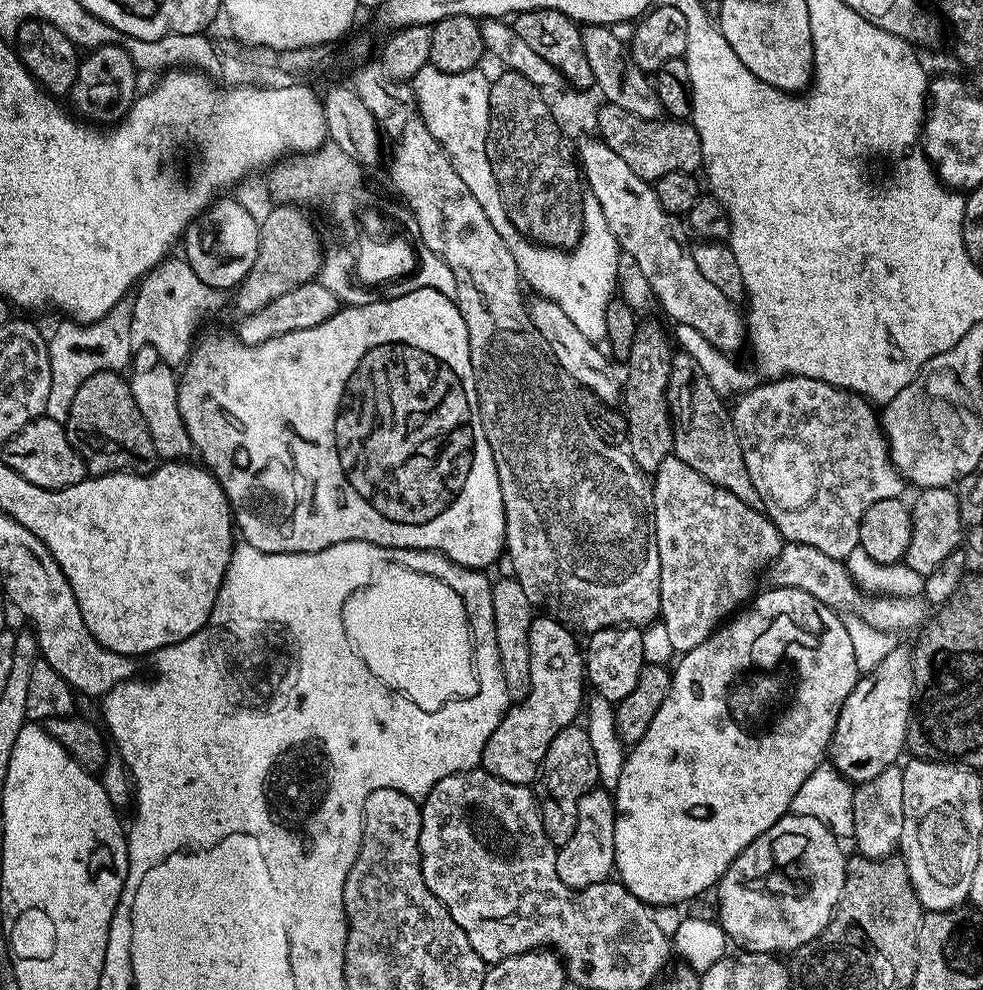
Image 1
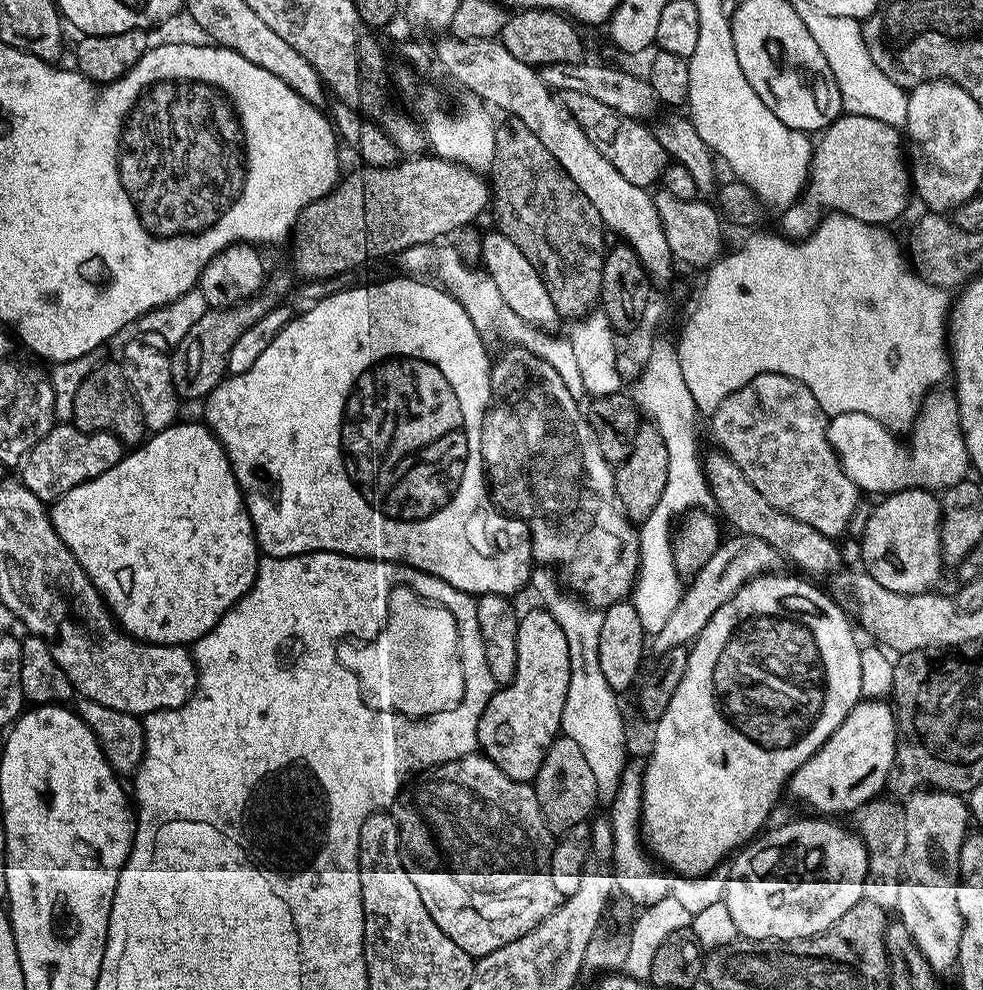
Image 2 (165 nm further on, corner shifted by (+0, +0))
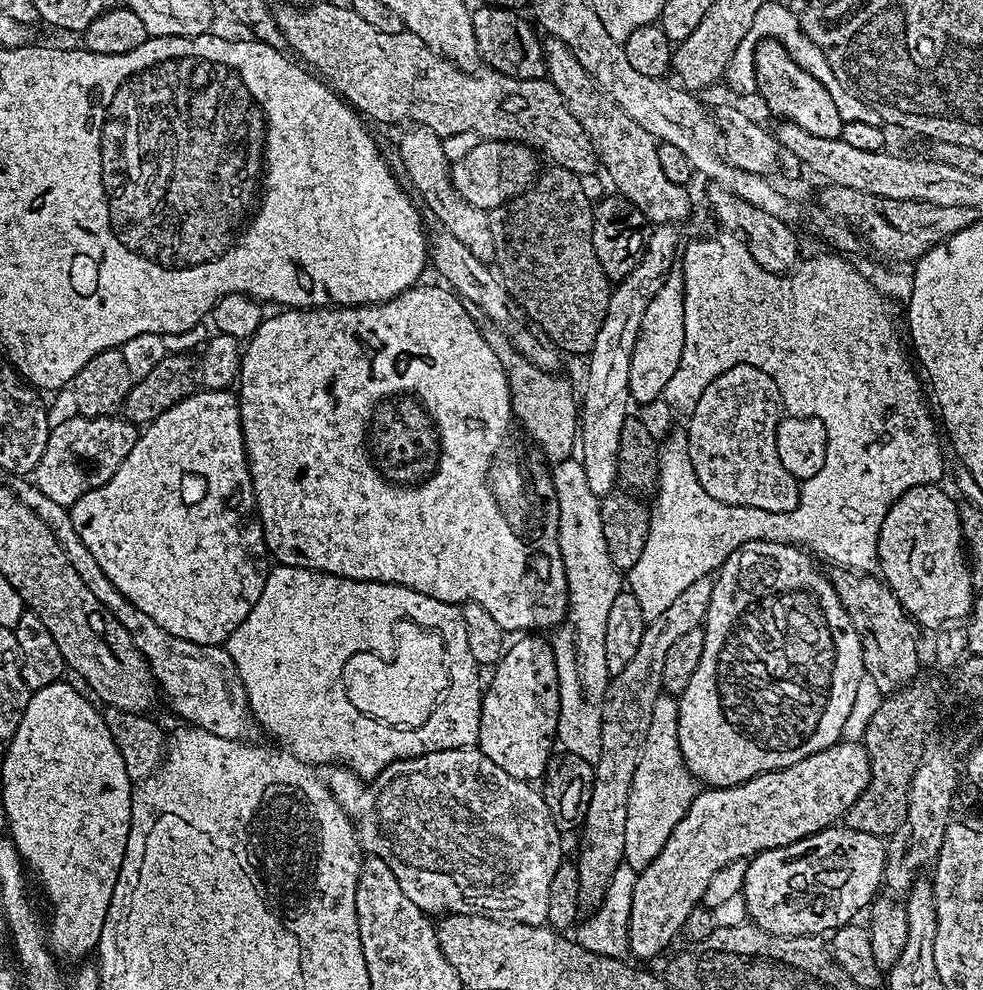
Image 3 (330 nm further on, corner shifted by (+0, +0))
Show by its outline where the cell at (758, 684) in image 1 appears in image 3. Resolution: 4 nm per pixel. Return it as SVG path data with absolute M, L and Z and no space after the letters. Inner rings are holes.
M765 540L744 544L724 559L724 564L721 565L712 585L710 606L702 625L706 638L702 662L698 662L698 670L694 670L690 686L686 686L686 690L678 698L678 746L690 774L696 777L701 785L729 788L760 776L763 772L789 768L794 766L794 762L802 762L802 758L813 756L823 748L829 748L843 737L850 706L854 706L854 694L858 694L858 686L866 676L864 651L858 630L854 630L854 622L850 622L850 614L846 614L829 573L823 572L815 562L817 563L803 547L795 544L775 544Z

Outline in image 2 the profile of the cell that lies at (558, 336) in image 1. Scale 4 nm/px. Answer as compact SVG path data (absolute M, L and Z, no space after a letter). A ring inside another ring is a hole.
M498 230L491 231L485 236L479 237L478 260L482 268L488 272L489 277L498 286L503 300L524 322L528 322L530 326L540 328L544 332L555 333L558 329L556 327L562 324L562 318L558 314L558 310L554 310L554 302L551 301L550 294L546 291L546 284L542 282L538 270L534 270L530 258L526 258L526 254L522 254L522 250L518 250L518 246L514 246L514 242L510 242L510 238L506 238L506 234L502 234Z

